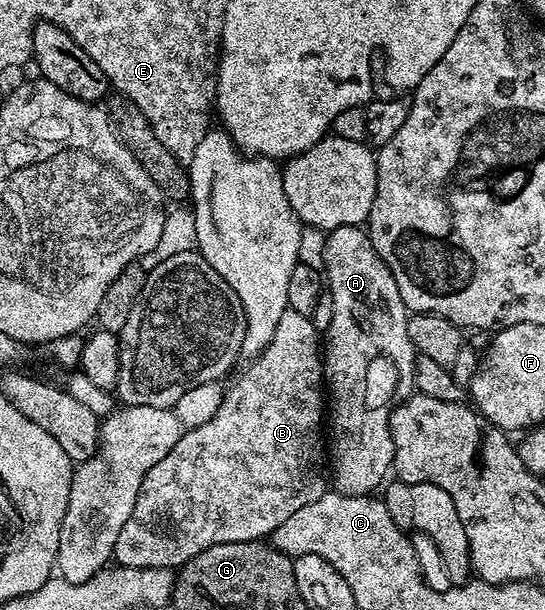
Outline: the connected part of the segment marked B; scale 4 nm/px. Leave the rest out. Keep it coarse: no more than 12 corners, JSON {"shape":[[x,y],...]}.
{"shape":[[281,313],[145,473],[118,566],[266,540],[327,494],[321,333]]}

